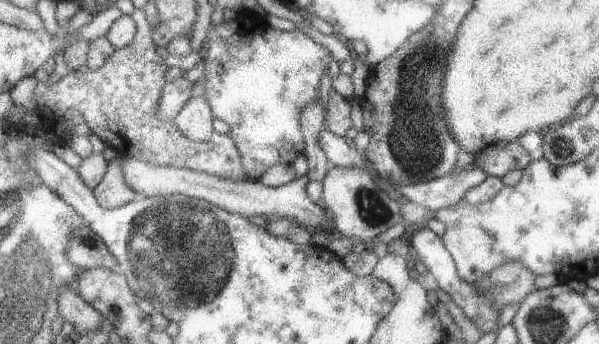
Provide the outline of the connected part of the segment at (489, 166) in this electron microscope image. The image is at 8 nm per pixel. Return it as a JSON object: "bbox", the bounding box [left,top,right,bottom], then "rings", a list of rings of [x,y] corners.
{"bbox":[472,142,533,176],"rings":[[[519,142],[489,145],[483,153],[479,153],[472,165],[477,165],[487,172],[488,176],[505,176],[511,170],[528,168],[533,162],[529,151]]]}

